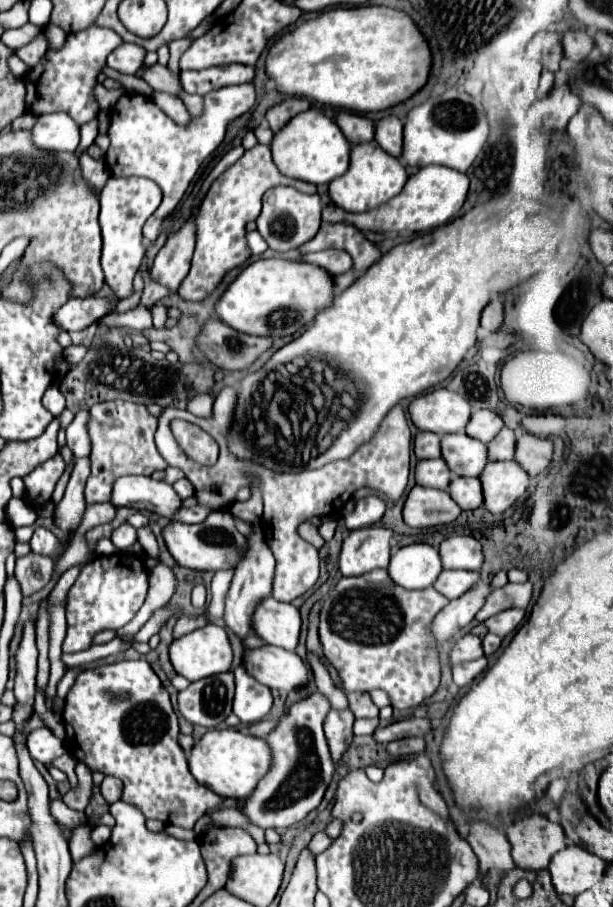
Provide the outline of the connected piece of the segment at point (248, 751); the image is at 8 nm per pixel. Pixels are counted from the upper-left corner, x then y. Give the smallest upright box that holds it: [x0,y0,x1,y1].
[189,728,271,800]

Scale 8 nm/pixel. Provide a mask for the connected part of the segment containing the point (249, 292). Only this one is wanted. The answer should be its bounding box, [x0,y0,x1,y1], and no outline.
[215,258,333,336]

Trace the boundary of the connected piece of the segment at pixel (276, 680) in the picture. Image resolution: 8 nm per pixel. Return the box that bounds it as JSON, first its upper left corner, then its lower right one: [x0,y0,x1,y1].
[243,644,309,692]

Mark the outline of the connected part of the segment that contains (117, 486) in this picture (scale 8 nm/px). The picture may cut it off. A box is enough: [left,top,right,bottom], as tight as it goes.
[111,476,181,518]

